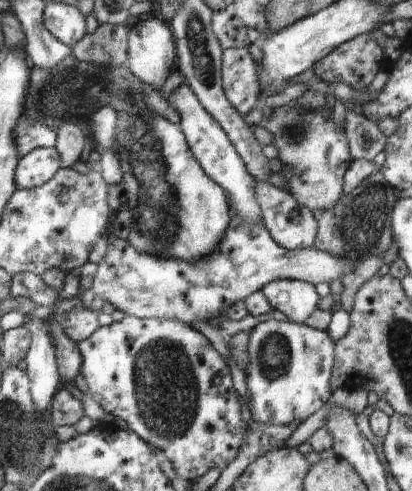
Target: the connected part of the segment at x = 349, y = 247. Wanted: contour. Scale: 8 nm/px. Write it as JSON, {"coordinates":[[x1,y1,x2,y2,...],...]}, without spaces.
{"coordinates":[[378,171,366,176,350,193,338,198,329,208,318,208,313,211,317,221,317,234,313,246,323,252,331,253,337,258,346,258,350,265,347,273,352,273,358,261,366,261,372,256,372,277,378,273,385,254,394,249,393,231,391,229,391,212,394,189]]}

